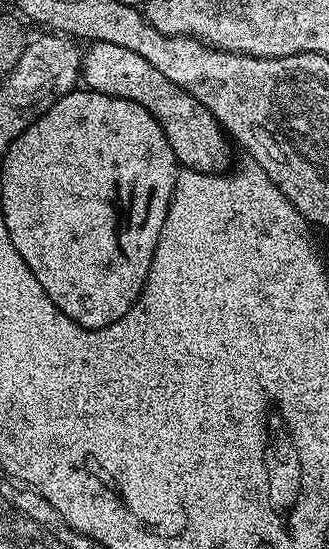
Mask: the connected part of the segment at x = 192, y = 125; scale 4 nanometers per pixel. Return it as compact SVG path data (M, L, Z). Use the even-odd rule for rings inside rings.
M90 43L82 57L80 79L89 90L96 93L115 95L146 107L148 113L156 117L160 129L164 129L164 137L168 137L168 145L172 145L172 153L183 168L207 173L227 170L231 144L216 117L212 117L212 113L200 105L200 101L180 89L180 85L172 85L172 81L168 81L160 69L148 65L140 53L132 53L132 49L111 43Z

